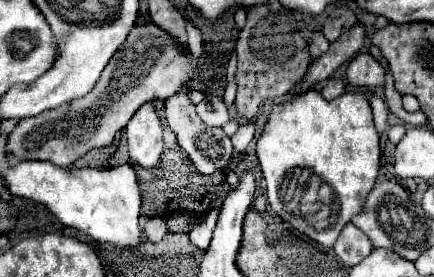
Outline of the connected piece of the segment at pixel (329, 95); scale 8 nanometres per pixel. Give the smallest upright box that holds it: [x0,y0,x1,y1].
[322,79,346,99]

